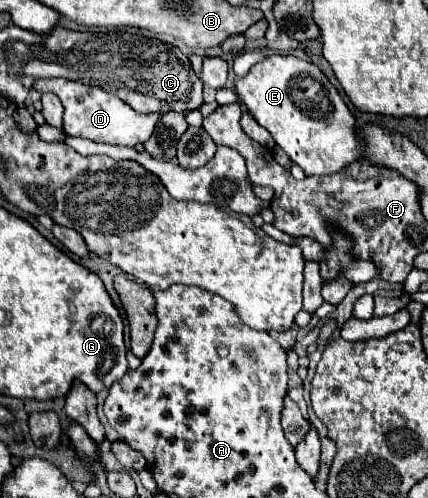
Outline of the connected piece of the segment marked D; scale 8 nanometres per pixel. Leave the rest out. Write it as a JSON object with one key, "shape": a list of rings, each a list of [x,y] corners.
{"shape":[[[35,80],[33,88],[37,92],[51,92],[59,96],[65,116],[63,116],[63,132],[69,136],[89,138],[95,142],[105,144],[119,144],[119,146],[135,146],[149,140],[149,136],[155,130],[155,124],[159,120],[159,114],[137,114],[129,104],[119,100],[117,96],[111,96],[95,86],[71,82],[71,80]]]}

